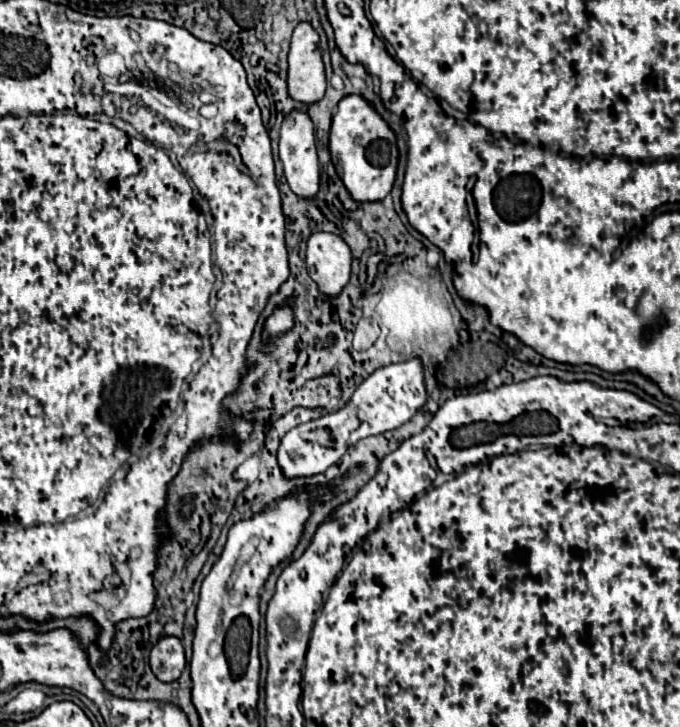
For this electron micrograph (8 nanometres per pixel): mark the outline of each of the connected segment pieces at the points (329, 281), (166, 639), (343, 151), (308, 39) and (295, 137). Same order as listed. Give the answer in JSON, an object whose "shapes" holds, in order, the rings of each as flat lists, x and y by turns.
{"shapes":[[[314,232,306,244,306,268,320,292,336,296,350,280,352,254,348,244,330,232]],[[162,636,150,652,150,668,162,682,174,682,180,678,186,666,184,646,176,636]],[[348,94,338,102,330,130,330,156,344,186,358,202,384,200,392,190,398,166,396,134,374,106,360,94]],[[310,22,294,28,288,52,288,92,294,100,312,104,324,96,326,76,318,48,318,32]],[[292,110,288,116,284,116,280,126,280,160,284,164,284,174,294,190,294,194,302,198,312,198,318,192,320,182,320,164,316,156,316,142,314,142,314,122,306,112]]]}

